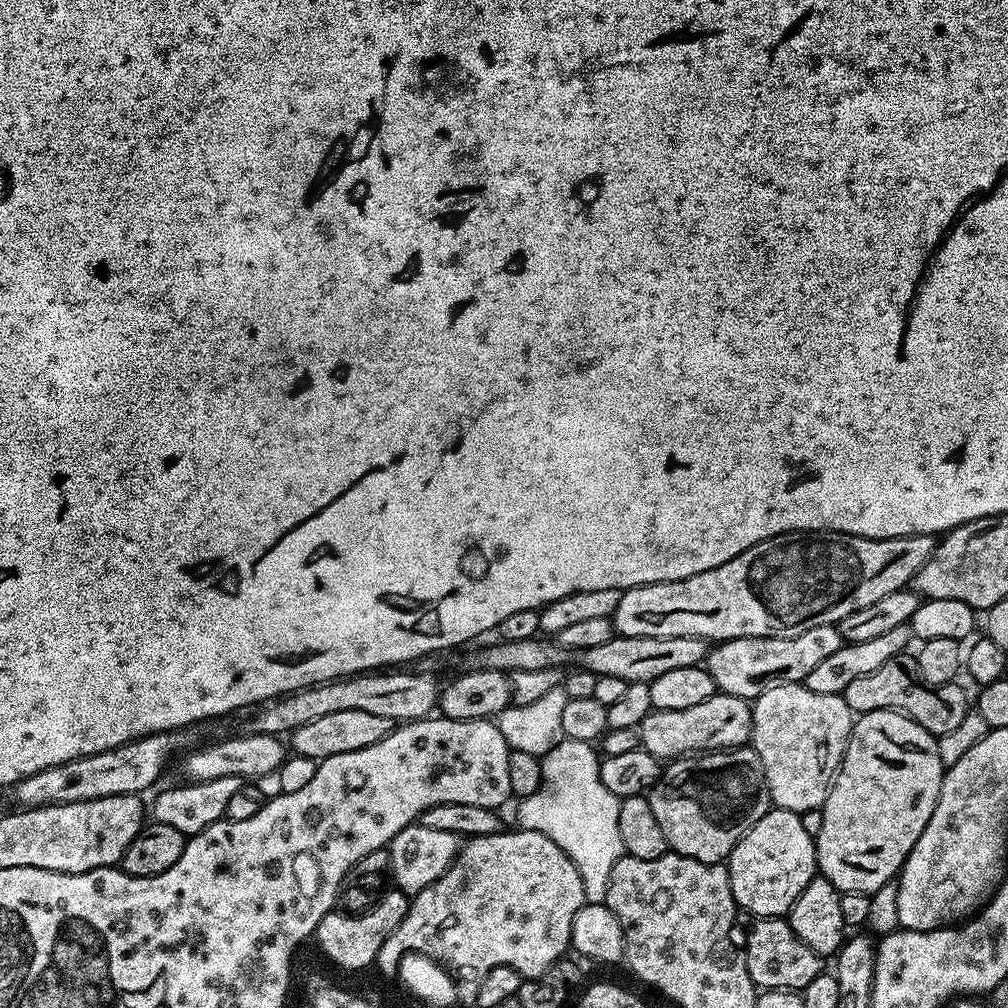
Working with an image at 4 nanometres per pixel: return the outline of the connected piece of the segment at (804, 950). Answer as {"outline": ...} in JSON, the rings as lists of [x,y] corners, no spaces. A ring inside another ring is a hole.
{"outline":[[[766,916],[751,921],[748,928],[748,945],[743,945],[744,961],[750,970],[750,978],[760,990],[787,990],[787,992],[800,992],[814,978],[822,975],[822,958],[794,934],[787,919]]]}

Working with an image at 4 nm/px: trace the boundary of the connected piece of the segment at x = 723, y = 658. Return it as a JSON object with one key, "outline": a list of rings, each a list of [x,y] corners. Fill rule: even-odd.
{"outline":[[[835,624],[814,626],[814,630],[806,630],[794,638],[747,636],[721,640],[709,647],[706,667],[723,695],[755,702],[759,696],[766,694],[766,690],[774,690],[774,686],[803,684],[806,674],[815,670],[825,658],[830,658],[830,654],[836,653],[844,643]]]}

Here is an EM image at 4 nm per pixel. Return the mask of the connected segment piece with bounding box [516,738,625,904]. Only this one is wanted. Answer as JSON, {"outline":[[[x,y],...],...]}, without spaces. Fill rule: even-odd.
{"outline":[[[567,738],[562,739],[558,742],[558,746],[554,746],[554,750],[550,750],[548,753],[546,753],[546,755],[544,755],[540,761],[541,764],[541,784],[540,784],[540,788],[537,790],[536,793],[534,794],[530,794],[529,797],[526,797],[524,799],[521,799],[519,801],[520,805],[520,809],[517,810],[516,812],[516,820],[519,825],[519,827],[521,829],[523,829],[523,831],[525,832],[537,832],[538,834],[546,834],[546,838],[550,838],[550,842],[554,842],[555,844],[557,844],[557,846],[559,848],[562,849],[563,852],[565,852],[565,854],[570,858],[570,862],[574,862],[574,866],[576,867],[576,869],[578,870],[578,874],[582,874],[582,890],[584,891],[584,899],[585,901],[587,901],[587,903],[589,904],[603,904],[604,903],[604,899],[606,898],[606,886],[610,886],[610,870],[612,869],[612,867],[614,866],[614,862],[618,862],[621,858],[621,856],[625,855],[625,850],[624,847],[622,846],[622,834],[618,834],[618,810],[620,809],[620,802],[621,799],[617,796],[615,796],[614,794],[612,794],[610,792],[610,790],[608,790],[606,788],[606,786],[603,785],[602,782],[602,778],[600,777],[600,764],[601,764],[601,757],[598,755],[597,752],[597,756],[596,757],[596,752],[595,752],[595,747],[593,747],[592,744],[587,744],[586,742],[578,742],[577,740],[569,740]]]}

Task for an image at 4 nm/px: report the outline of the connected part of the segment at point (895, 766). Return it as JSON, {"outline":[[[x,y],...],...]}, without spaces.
{"outline":[[[874,710],[866,712],[855,717],[852,733],[848,736],[848,749],[844,752],[844,760],[836,772],[836,779],[832,781],[832,789],[828,792],[828,797],[823,806],[824,817],[822,818],[822,830],[816,837],[816,866],[819,875],[831,882],[840,892],[867,892],[873,894],[878,891],[882,885],[891,881],[903,869],[904,859],[910,854],[914,842],[920,840],[922,830],[930,822],[930,814],[934,814],[938,794],[944,786],[944,774],[946,766],[938,754],[936,745],[937,737],[931,736],[926,729],[918,722],[914,722],[908,716],[903,716],[901,712],[891,712],[890,710]]]}

